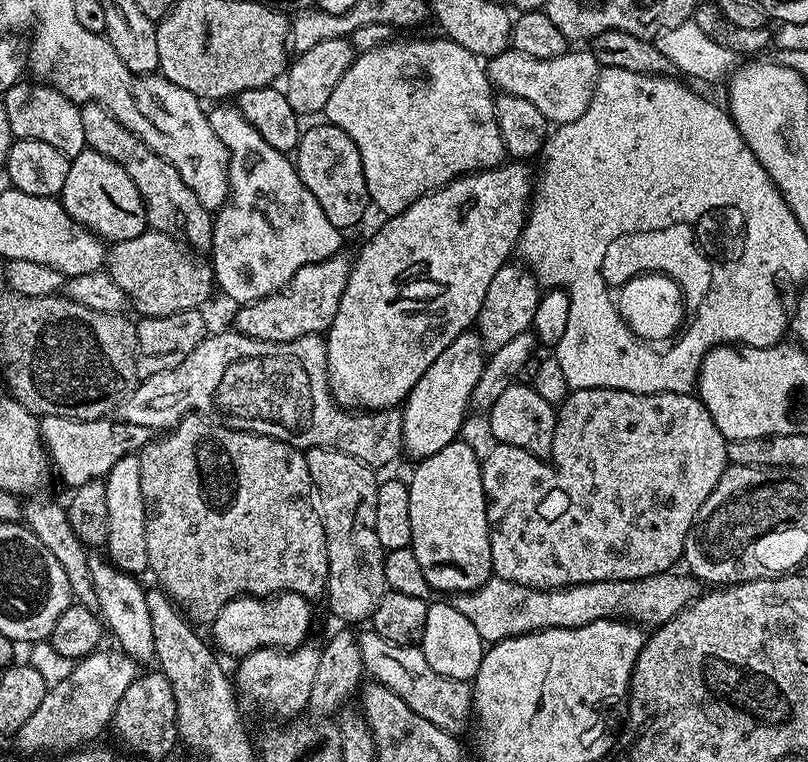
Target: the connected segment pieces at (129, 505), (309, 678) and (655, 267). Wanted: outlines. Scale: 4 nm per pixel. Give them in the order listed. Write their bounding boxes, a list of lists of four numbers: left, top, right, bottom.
[[103,455,149,577],[234,642,320,718],[600,226,710,304]]

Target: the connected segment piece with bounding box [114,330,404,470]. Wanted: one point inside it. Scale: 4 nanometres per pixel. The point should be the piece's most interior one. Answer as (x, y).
(281, 390)

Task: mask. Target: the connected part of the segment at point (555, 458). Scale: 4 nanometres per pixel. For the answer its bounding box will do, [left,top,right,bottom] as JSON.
[480,388,729,589]

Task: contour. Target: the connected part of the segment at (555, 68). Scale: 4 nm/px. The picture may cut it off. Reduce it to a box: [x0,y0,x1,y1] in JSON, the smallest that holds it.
[486,46,602,126]

